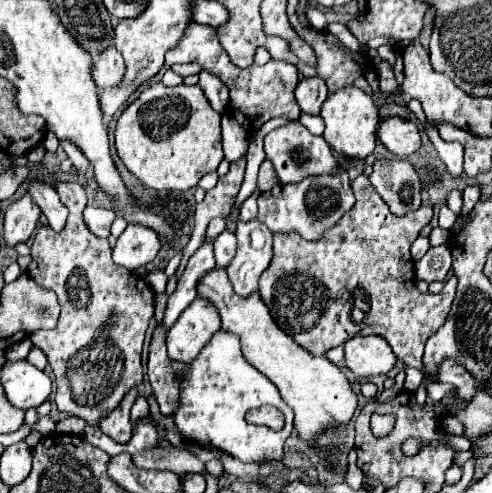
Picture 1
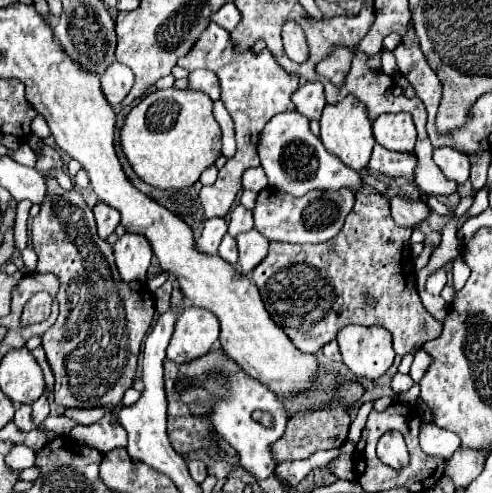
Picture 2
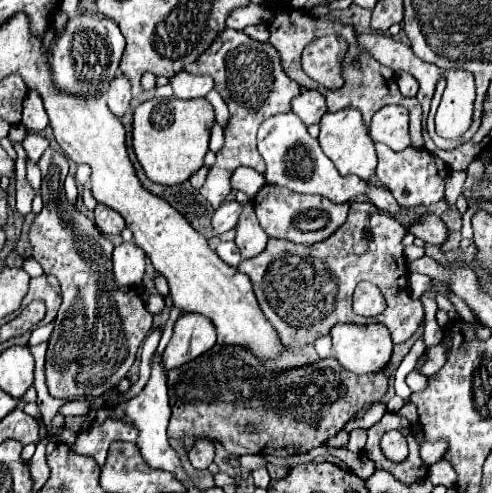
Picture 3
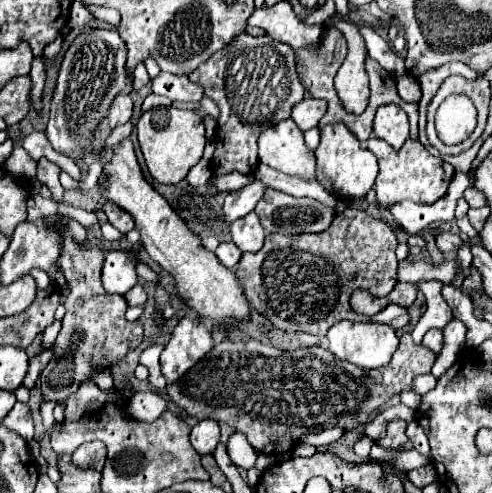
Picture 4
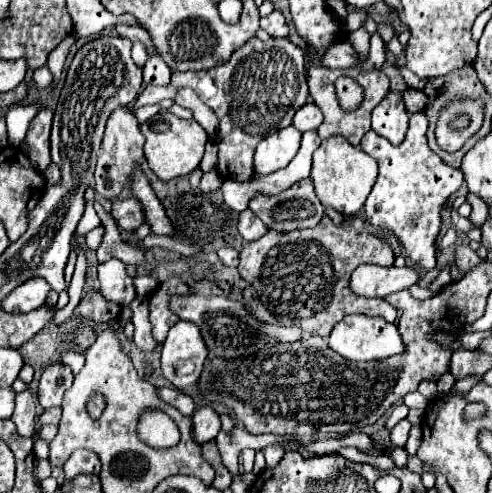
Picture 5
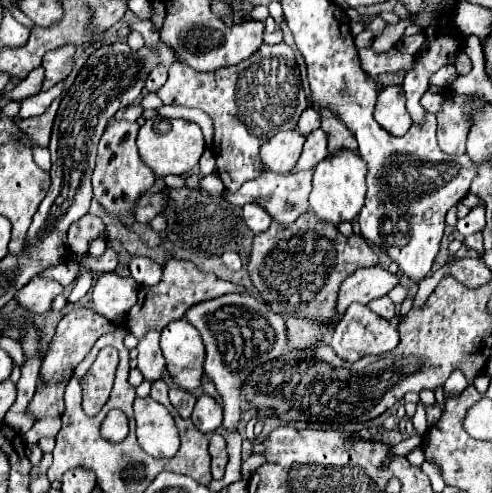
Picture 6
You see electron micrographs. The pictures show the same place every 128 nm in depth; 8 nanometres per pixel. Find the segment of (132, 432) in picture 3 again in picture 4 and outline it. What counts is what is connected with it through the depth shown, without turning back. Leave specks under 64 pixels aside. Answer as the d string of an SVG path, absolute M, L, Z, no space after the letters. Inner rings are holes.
M136 392L128 402L128 414L136 420L152 422L168 410L168 400L158 392ZM100 442L82 444L72 454L72 464L76 464L76 468L96 468L100 472L104 466L104 460L106 460L106 448Z

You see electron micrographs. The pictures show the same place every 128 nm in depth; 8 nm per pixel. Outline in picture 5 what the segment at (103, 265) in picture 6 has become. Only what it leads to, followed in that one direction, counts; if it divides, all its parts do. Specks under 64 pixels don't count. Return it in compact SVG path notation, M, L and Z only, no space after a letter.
M94 202L94 206L96 206L96 212L98 212L100 220L102 220L102 226L106 228L104 240L102 240L102 244L100 244L98 252L96 252L96 254L98 254L98 262L102 264L102 262L106 262L106 260L110 260L110 258L118 258L118 260L122 260L122 262L132 262L132 264L136 264L136 266L144 264L144 254L142 254L140 250L128 246L128 244L120 238L118 228L116 228L116 222L106 214L106 210L104 210L98 202Z

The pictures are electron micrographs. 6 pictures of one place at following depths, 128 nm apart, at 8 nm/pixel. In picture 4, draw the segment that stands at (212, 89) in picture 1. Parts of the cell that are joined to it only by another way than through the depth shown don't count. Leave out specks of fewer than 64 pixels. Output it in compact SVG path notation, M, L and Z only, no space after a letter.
M160 72L156 78L152 78L152 90L154 94L168 96L170 100L176 102L200 102L204 96L202 88L190 82L188 76L178 76L168 72Z

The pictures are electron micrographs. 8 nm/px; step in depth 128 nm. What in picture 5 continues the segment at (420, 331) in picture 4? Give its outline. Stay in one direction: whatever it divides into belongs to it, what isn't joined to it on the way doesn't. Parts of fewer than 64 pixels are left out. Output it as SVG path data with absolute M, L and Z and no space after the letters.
M414 112L412 126L408 128L408 134L400 146L390 144L374 130L364 134L360 146L378 162L378 178L364 204L366 220L376 228L392 232L403 245L406 258L412 264L432 270L437 263L435 242L442 226L442 208L460 190L464 174L460 168L444 164L438 154L430 152L426 130L428 116L424 116L424 112Z

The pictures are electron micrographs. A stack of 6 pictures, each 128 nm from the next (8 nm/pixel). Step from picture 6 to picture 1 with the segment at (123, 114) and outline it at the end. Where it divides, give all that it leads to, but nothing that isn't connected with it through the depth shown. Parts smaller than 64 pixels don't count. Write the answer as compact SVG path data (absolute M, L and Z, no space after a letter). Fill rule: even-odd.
M194 22L188 26L180 44L166 54L168 66L188 64L188 62L202 66L204 70L212 72L228 86L232 116L250 134L256 132L264 122L268 122L272 118L286 116L290 120L296 120L300 116L300 108L294 100L294 88L298 84L298 70L296 70L296 66L292 66L288 62L270 60L264 66L252 64L248 68L236 68L228 60L228 54L224 52L224 48L220 48L220 40L216 40L216 28L212 28L208 24L194 24ZM242 156L236 162L232 162L228 174L222 176L218 180L216 188L208 190L206 198L196 206L196 224L194 224L194 232L192 232L190 242L182 250L183 256L175 273L178 278L185 270L192 252L202 244L210 220L212 218L228 218L230 216L230 210L234 206L236 194L238 194L238 190L242 186L242 180L244 180L244 168L246 168L246 156Z

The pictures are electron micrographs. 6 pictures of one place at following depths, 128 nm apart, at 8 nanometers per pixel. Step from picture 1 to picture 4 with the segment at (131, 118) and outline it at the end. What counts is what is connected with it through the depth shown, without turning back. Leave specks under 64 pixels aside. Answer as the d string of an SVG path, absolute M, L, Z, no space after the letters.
M172 106L152 108L138 120L138 140L152 178L162 184L178 184L202 158L206 146L202 116L194 114L192 110L178 110Z

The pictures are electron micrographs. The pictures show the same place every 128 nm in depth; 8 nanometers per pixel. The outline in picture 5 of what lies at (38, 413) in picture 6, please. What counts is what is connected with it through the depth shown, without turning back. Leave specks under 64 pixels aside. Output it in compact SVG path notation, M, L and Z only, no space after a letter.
M54 364L44 370L38 386L38 400L42 408L52 408L52 406L62 406L62 396L64 392L72 386L74 374L70 366L66 364Z

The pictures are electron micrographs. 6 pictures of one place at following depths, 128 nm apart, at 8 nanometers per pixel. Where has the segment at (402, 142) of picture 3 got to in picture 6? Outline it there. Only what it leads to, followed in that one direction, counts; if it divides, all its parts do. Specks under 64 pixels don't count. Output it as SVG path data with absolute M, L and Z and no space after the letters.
M386 86L376 102L374 120L392 136L404 136L412 126L412 118L406 110L402 86Z

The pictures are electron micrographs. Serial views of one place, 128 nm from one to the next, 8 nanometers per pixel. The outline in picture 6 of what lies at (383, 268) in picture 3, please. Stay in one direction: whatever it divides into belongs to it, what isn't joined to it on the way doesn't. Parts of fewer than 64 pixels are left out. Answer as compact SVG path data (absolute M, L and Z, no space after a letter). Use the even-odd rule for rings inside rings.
M306 212L292 226L272 222L268 230L254 236L248 274L274 312L286 316L314 316L326 322L334 320L334 302L340 284L358 268L368 268L378 262L378 256L362 236L342 236L336 226L316 220ZM388 298L372 300L367 304L367 307L372 310L372 312L376 312L378 316L386 318L386 320L392 320L392 318L394 318L394 304L392 304L392 300L388 300Z

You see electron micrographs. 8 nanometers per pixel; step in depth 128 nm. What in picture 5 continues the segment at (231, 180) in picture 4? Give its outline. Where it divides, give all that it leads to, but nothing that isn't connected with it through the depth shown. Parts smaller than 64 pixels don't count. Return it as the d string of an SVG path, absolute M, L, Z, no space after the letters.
M216 170L206 172L206 174L202 174L202 180L200 180L200 190L202 190L202 192L212 192L212 190L220 188L220 186L222 186L222 182L224 182L224 178L222 178Z

